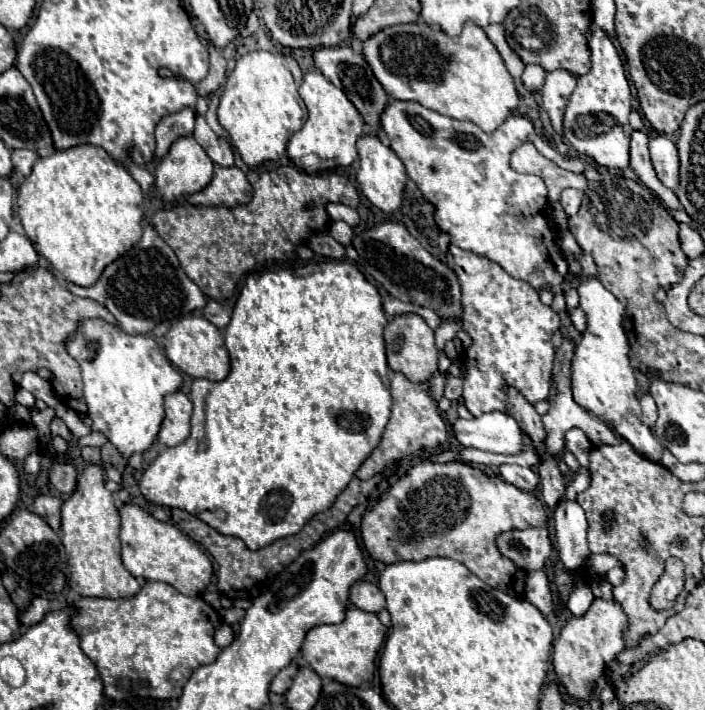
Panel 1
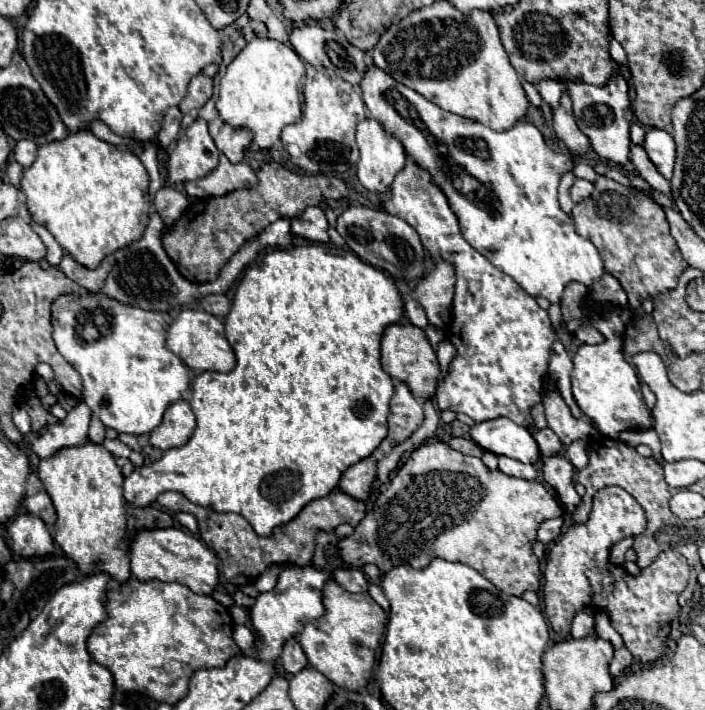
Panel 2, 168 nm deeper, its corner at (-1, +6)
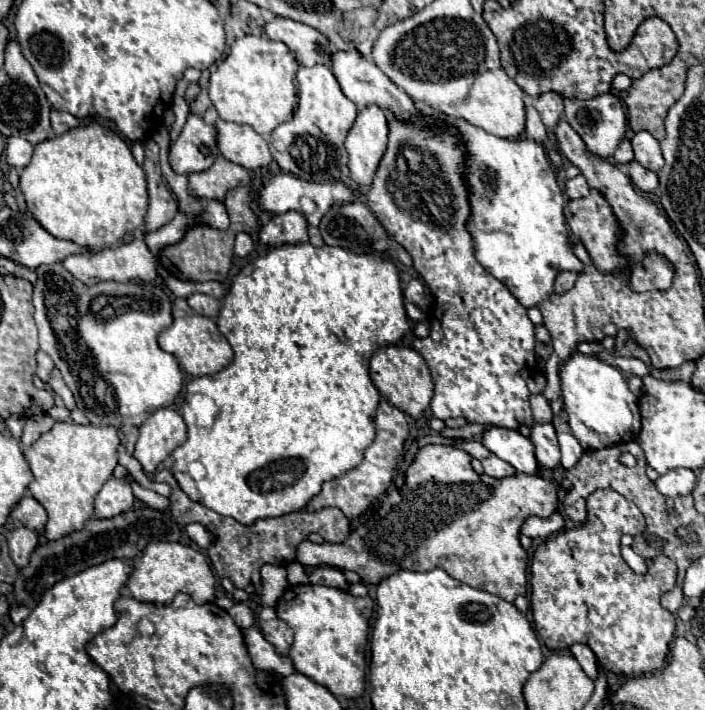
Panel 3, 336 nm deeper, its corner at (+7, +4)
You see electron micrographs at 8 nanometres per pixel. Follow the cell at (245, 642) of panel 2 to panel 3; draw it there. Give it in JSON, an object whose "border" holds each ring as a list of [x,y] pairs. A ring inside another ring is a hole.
{"border":[[[256,627],[244,629],[244,639],[246,639],[246,647],[250,651],[250,657],[256,669],[274,671],[280,677],[288,677],[290,673],[294,673],[294,665],[290,663],[290,657],[276,653],[274,645],[264,639],[260,629]]]}

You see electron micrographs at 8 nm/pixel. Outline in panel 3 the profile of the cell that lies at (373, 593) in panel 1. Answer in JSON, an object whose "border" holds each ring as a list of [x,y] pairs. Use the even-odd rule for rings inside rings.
{"border":[[[316,567],[308,573],[310,577],[310,583],[322,583],[322,585],[328,585],[328,587],[338,587],[338,589],[348,589],[348,583],[342,575],[340,569],[336,567]]]}

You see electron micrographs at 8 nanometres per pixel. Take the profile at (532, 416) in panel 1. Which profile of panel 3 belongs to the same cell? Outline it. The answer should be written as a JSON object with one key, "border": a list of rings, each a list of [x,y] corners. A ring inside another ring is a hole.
{"border":[[[530,395],[530,405],[532,405],[532,415],[534,415],[534,421],[538,423],[546,423],[546,421],[552,421],[552,409],[550,409],[550,403],[546,401],[544,395]]]}

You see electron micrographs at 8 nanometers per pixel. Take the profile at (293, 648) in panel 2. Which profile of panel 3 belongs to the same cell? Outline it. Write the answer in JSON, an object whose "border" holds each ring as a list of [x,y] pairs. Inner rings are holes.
{"border":[[[264,607],[258,615],[258,625],[264,633],[264,637],[276,647],[278,653],[286,655],[290,645],[292,645],[292,631],[286,623],[282,623],[282,619],[278,619],[276,611],[272,607]]]}

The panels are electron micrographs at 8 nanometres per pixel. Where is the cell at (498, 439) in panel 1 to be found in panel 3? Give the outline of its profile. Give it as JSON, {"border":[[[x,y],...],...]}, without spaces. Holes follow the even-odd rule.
{"border":[[[492,427],[484,433],[482,443],[498,455],[502,461],[510,463],[516,471],[534,475],[538,473],[538,461],[534,455],[534,445],[528,437],[520,435],[514,429],[504,427]]]}

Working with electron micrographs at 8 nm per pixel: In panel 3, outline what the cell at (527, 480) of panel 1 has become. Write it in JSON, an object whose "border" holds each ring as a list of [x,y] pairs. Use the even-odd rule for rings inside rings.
{"border":[[[490,455],[486,459],[482,459],[482,467],[484,467],[484,473],[490,475],[490,477],[496,477],[496,479],[502,479],[502,477],[508,477],[508,475],[514,475],[514,467],[510,467],[506,461],[498,459],[496,455]]]}

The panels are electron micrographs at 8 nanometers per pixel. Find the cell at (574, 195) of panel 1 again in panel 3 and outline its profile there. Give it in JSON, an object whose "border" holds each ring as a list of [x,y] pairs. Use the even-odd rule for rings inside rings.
{"border":[[[576,175],[574,179],[568,179],[566,193],[570,199],[578,199],[578,197],[586,197],[590,193],[590,187],[582,175]]]}

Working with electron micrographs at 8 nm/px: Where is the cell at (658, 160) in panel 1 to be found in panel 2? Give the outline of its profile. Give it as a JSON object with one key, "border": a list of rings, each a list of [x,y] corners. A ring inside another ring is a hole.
{"border":[[[650,129],[646,133],[644,149],[646,149],[650,161],[656,165],[656,169],[666,179],[670,179],[672,171],[674,171],[674,159],[676,159],[676,145],[674,145],[672,135],[662,129]]]}

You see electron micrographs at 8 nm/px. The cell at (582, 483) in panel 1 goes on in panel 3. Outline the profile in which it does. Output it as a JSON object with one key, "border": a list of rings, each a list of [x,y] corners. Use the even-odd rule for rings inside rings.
{"border":[[[558,433],[558,443],[560,443],[560,453],[562,453],[562,467],[570,469],[578,463],[580,455],[584,453],[584,449],[580,447],[580,443],[576,441],[576,437],[572,433]]]}

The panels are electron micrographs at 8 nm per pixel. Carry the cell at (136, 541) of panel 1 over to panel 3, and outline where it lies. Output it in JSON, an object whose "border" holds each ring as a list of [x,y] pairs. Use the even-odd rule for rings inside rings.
{"border":[[[150,543],[140,559],[132,563],[134,571],[128,579],[128,591],[134,599],[142,603],[158,603],[166,605],[170,603],[178,593],[186,593],[194,599],[198,605],[206,605],[216,599],[216,577],[210,569],[208,557],[204,557],[200,551],[180,545],[180,543]]]}

